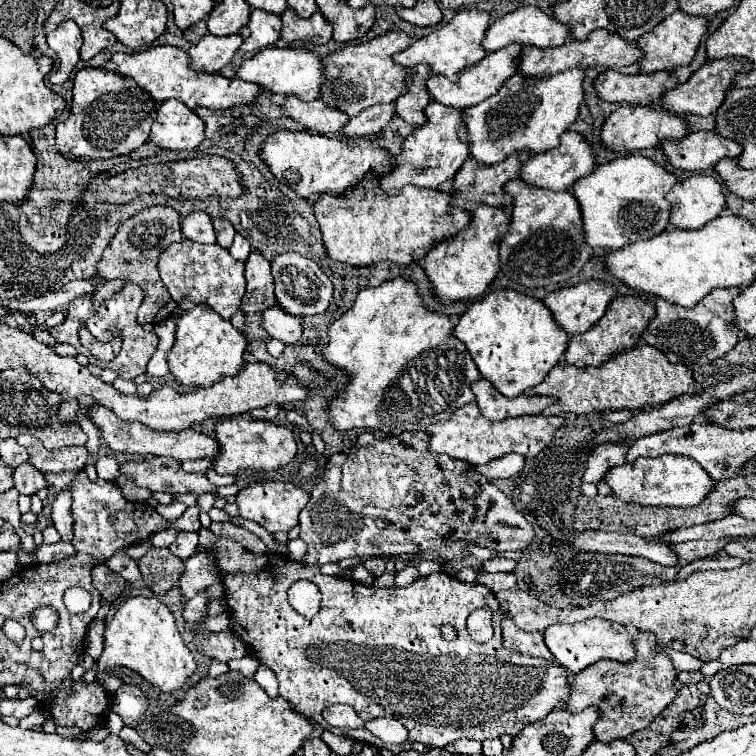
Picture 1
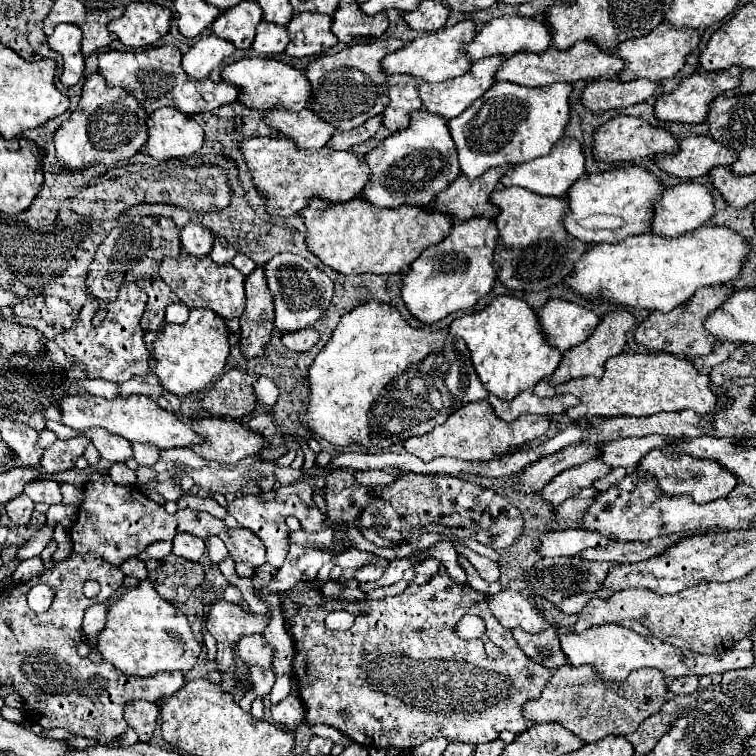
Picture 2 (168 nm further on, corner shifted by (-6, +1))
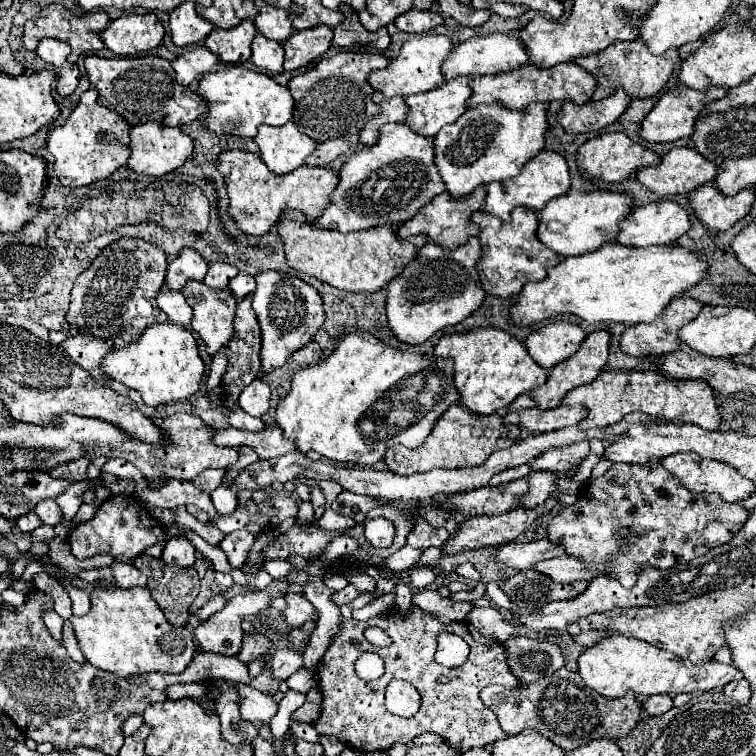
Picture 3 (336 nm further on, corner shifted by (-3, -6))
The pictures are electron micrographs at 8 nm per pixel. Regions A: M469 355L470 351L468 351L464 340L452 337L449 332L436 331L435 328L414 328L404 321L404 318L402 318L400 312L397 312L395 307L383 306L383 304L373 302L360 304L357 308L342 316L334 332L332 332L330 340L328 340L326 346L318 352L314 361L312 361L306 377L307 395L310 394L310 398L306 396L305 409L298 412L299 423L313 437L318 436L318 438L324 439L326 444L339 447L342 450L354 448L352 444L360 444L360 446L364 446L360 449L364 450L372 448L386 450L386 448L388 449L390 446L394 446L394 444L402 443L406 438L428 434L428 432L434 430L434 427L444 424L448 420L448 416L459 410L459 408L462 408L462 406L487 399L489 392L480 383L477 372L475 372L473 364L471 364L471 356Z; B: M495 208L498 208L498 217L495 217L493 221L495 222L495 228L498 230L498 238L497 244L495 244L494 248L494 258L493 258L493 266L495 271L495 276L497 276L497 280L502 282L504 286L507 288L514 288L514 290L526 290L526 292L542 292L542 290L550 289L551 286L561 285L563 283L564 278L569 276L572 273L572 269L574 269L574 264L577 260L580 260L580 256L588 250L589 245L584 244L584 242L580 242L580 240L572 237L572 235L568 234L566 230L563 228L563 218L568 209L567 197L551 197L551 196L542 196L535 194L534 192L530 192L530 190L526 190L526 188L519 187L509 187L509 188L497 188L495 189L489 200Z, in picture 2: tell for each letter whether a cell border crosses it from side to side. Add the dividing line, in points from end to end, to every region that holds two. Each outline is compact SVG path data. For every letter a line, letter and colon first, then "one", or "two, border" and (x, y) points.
A: one
B: one

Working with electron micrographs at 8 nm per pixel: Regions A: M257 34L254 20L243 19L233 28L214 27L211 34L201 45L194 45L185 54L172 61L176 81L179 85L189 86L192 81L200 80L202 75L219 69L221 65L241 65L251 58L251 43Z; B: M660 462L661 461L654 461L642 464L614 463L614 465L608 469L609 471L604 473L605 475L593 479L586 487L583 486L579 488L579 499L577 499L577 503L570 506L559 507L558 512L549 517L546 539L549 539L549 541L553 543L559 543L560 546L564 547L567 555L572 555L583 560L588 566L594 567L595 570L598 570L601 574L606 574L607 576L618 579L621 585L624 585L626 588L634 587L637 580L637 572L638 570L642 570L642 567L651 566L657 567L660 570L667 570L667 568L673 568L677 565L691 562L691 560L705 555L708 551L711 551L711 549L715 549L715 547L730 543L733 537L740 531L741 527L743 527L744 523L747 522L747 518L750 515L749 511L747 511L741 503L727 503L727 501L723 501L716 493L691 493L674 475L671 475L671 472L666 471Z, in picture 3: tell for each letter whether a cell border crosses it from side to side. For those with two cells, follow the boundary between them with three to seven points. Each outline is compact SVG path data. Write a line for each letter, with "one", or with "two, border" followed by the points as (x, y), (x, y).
A: two, border (202, 45), (210, 49), (218, 57), (221, 64)
B: one

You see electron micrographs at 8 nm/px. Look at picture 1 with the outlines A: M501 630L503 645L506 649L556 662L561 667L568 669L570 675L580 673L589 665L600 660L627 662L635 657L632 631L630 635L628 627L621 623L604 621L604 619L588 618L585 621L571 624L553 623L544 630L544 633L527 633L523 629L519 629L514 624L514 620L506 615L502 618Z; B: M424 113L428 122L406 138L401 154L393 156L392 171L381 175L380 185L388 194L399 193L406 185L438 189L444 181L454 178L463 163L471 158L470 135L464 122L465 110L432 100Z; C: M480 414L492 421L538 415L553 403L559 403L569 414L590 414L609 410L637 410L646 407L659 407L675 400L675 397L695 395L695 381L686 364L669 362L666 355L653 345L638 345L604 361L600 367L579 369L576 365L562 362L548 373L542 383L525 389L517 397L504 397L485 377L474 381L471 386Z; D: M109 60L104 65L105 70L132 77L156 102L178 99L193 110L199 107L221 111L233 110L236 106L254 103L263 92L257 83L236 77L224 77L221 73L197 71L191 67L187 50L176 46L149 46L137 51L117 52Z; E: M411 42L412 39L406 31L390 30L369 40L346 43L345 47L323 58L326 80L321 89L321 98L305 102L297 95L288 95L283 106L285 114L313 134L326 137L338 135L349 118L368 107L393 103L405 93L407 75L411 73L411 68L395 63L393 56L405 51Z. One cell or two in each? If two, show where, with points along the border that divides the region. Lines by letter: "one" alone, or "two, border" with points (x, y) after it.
A: two, border (543, 633), (544, 644), (553, 656), (553, 660)
B: one
C: two, border (524, 394), (548, 395), (552, 396), (557, 402)
D: one
E: two, border (320, 99), (338, 108), (349, 117)

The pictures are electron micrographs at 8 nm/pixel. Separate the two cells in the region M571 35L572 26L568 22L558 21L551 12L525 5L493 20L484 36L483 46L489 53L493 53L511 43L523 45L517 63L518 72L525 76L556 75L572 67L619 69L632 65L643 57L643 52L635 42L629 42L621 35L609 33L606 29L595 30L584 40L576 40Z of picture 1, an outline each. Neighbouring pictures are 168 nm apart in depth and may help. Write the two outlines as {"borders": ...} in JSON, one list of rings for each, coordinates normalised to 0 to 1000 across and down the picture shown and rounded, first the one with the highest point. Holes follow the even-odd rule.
{"borders":[[[[694,7],[685,9],[677,16],[669,16],[665,22],[656,24],[640,48],[639,61],[647,70],[671,62],[676,57],[687,57],[692,61],[706,60],[708,62],[739,62],[755,52],[757,34],[751,29],[741,29],[729,16]]],[[[791,38],[780,44],[772,53],[753,52],[746,60],[739,62],[708,62],[706,60],[692,61],[688,75],[685,75],[685,95],[694,101],[728,101],[755,91],[769,89],[779,91],[782,89],[795,89],[819,91],[829,86],[841,83],[851,75],[851,69],[840,56],[832,56],[821,46],[806,44],[802,38]]]]}

